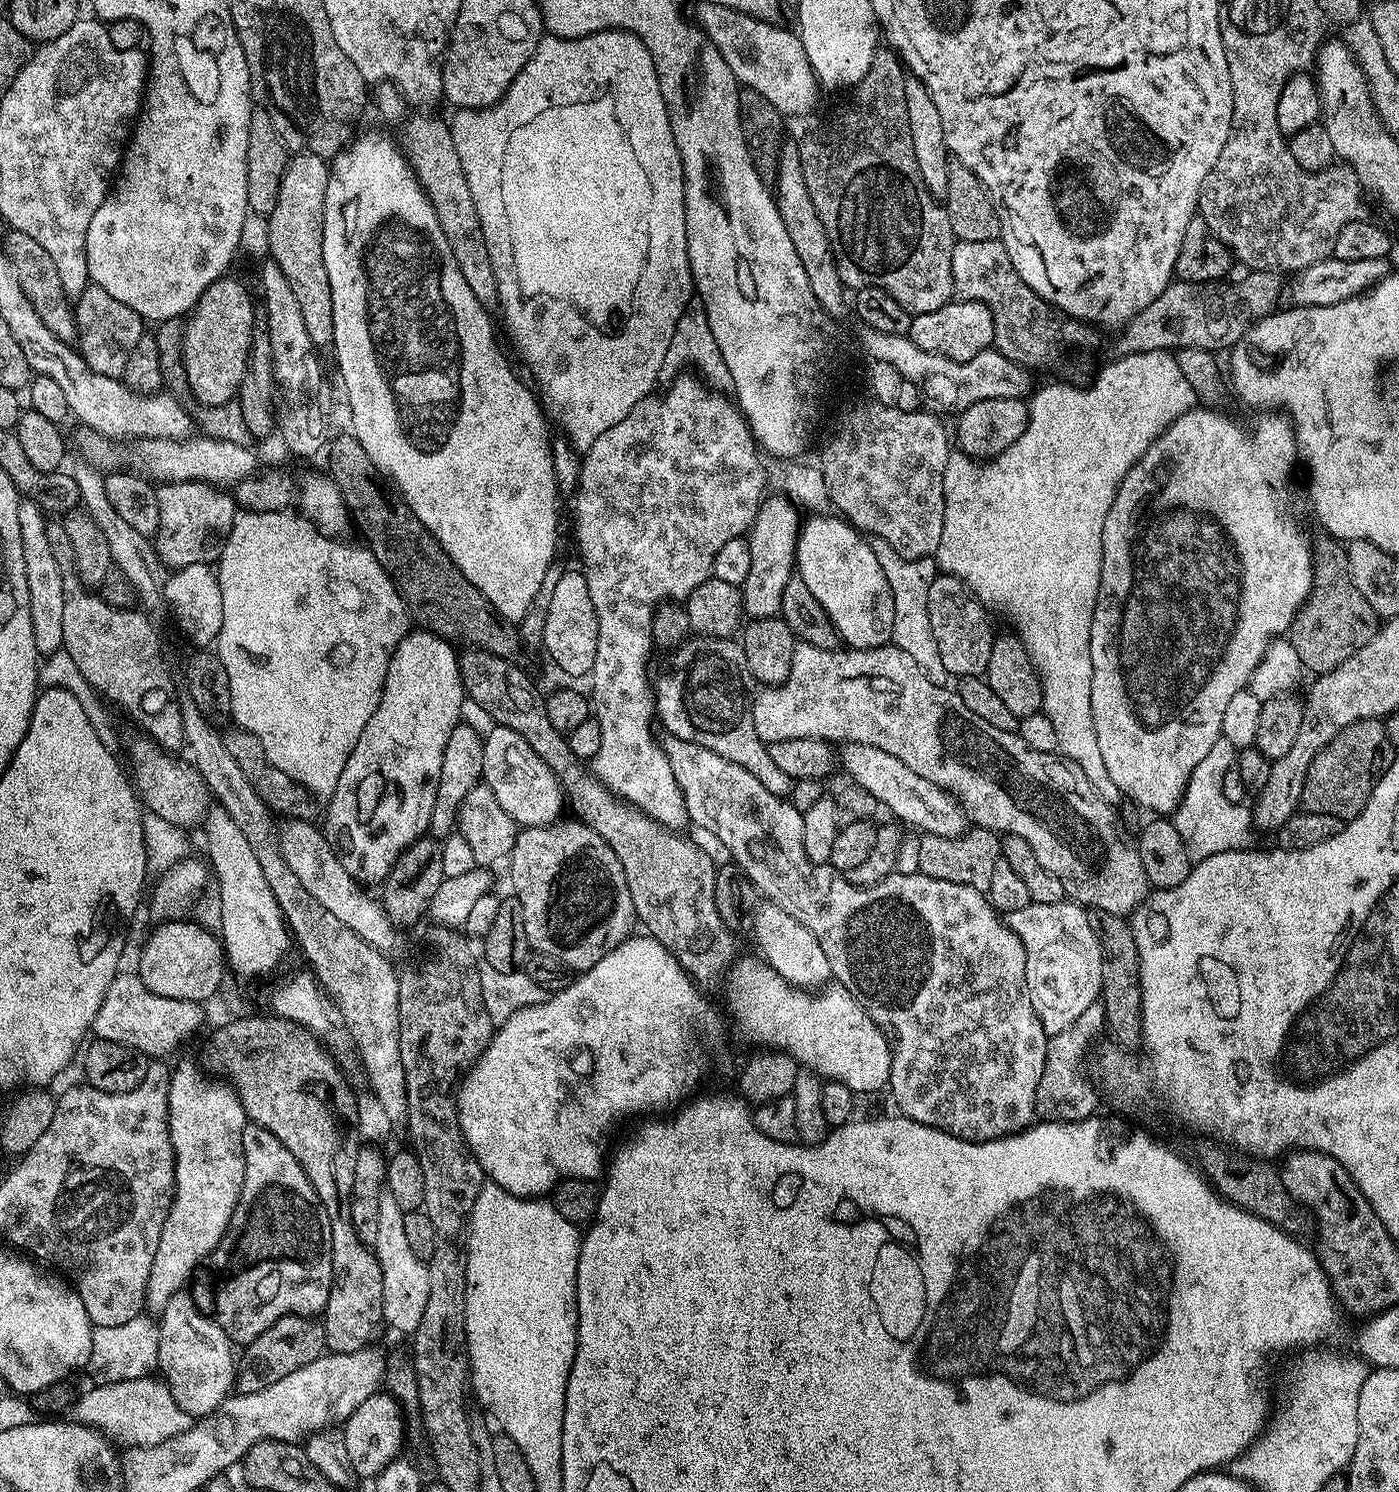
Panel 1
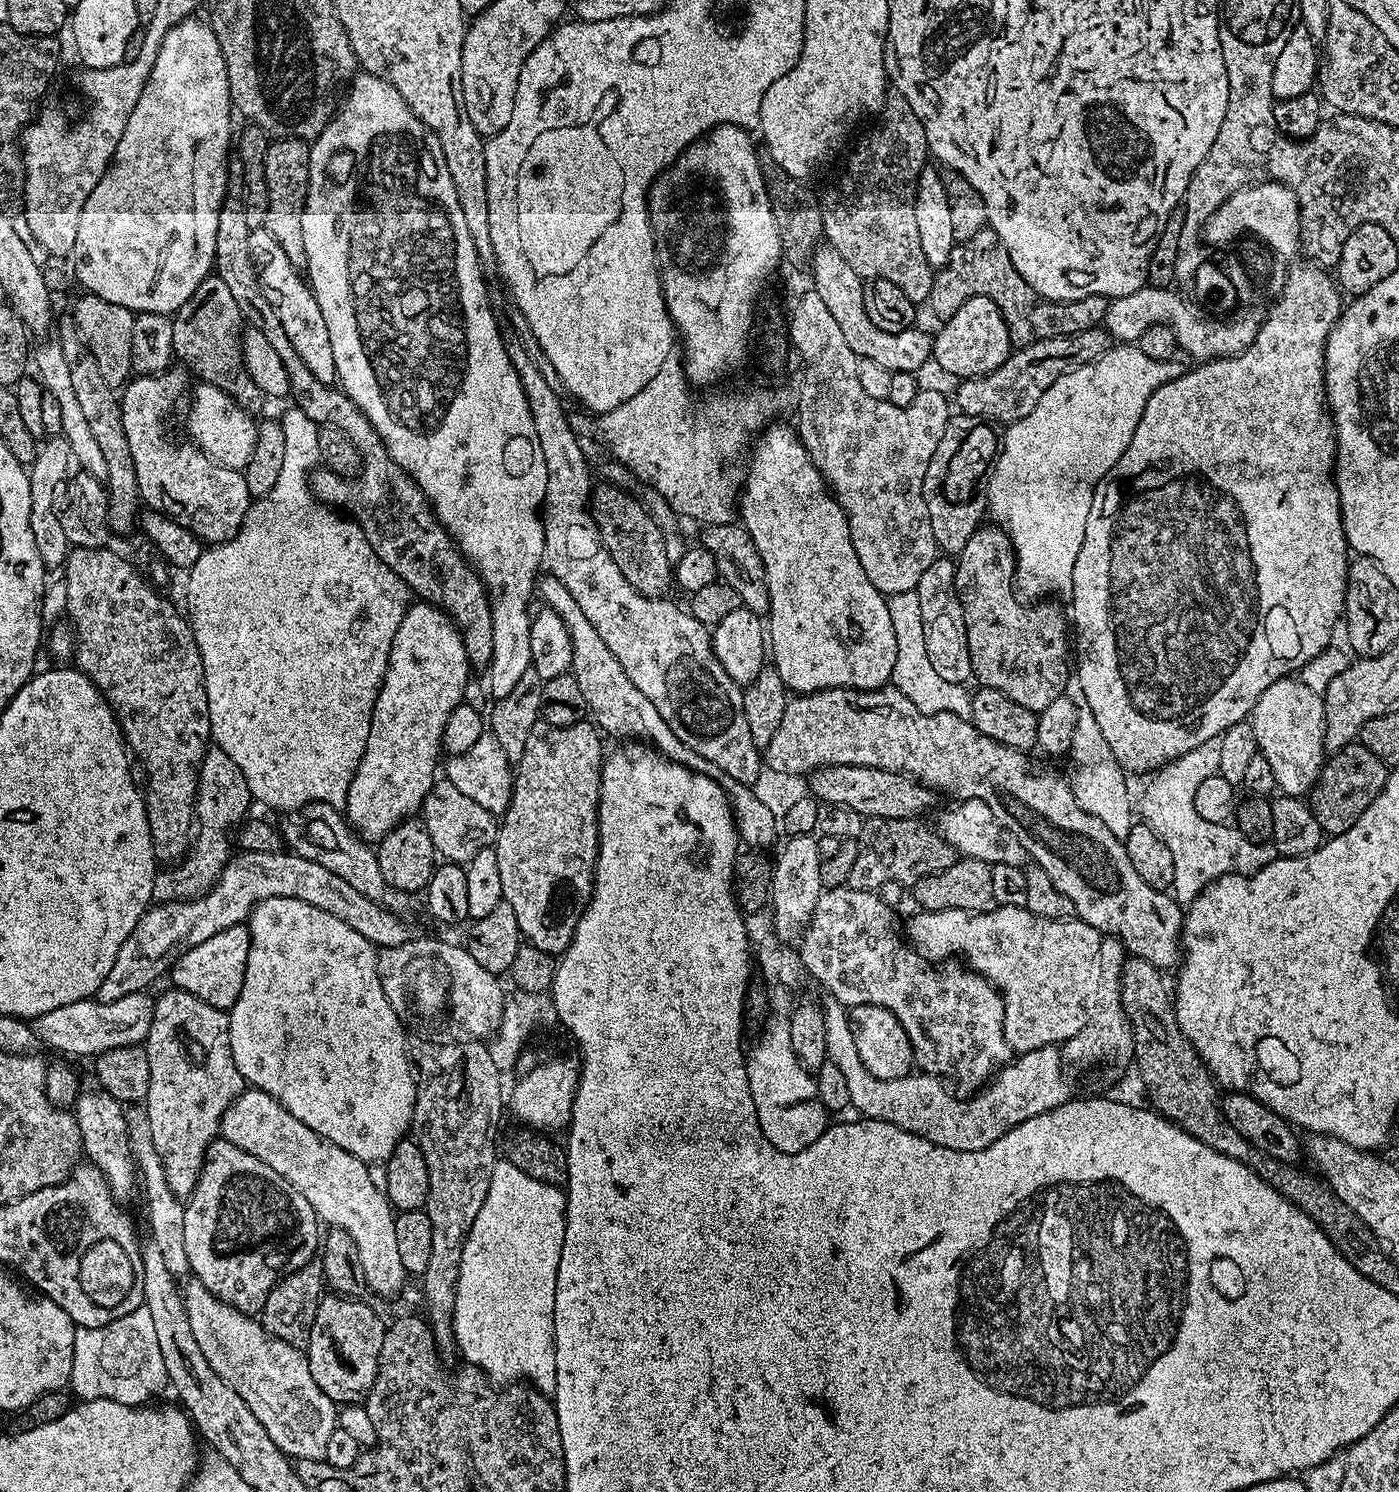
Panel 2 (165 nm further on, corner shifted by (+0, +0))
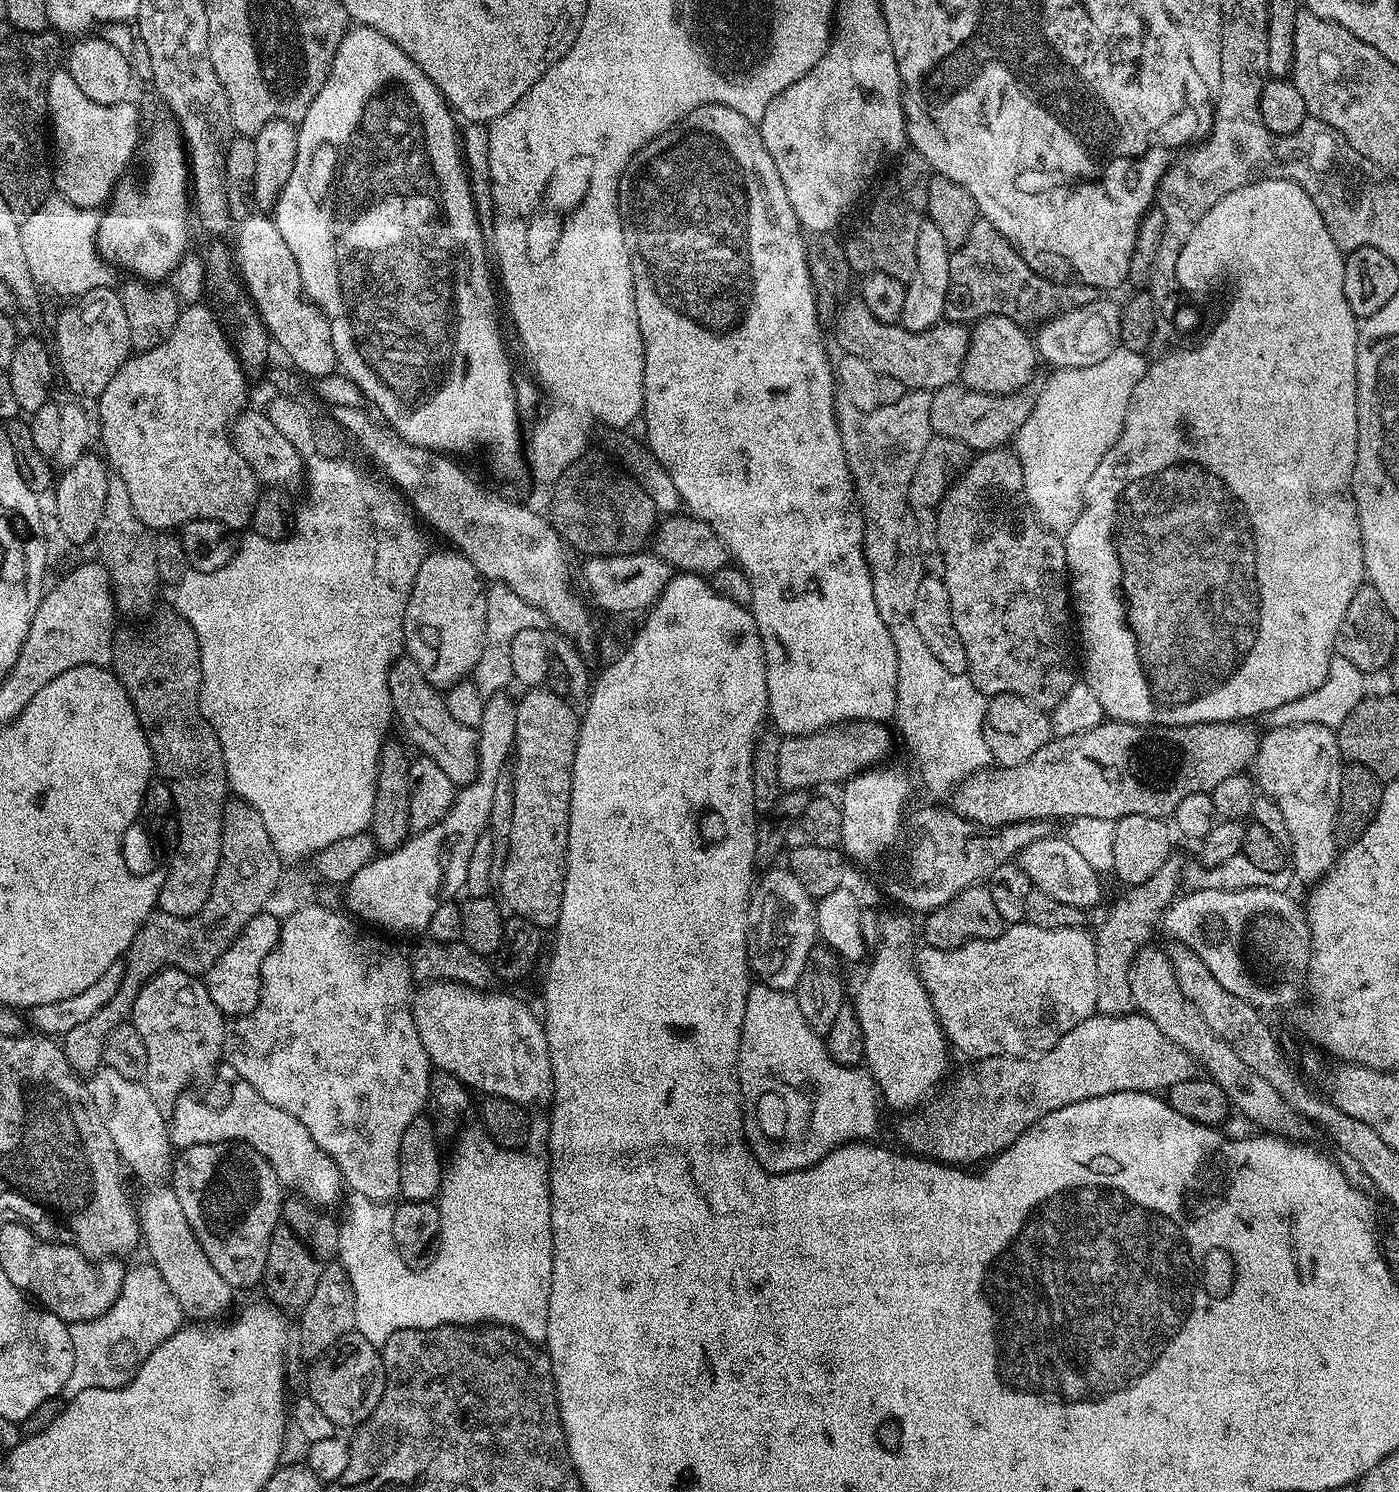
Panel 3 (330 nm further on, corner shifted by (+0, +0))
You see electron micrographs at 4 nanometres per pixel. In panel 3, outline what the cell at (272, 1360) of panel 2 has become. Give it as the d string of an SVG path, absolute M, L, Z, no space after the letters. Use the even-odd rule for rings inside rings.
M170 1186L152 1188L138 1200L138 1219L142 1231L142 1244L148 1247L147 1259L166 1278L170 1292L182 1306L185 1317L192 1322L212 1322L228 1308L234 1296L234 1289L214 1270L206 1250L198 1242L190 1222L186 1222L186 1213Z

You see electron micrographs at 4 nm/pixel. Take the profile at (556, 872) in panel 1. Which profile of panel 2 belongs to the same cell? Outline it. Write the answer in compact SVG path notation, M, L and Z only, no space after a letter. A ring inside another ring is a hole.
M538 719L526 737L522 758L514 766L512 797L496 829L494 847L502 877L503 903L514 909L521 937L553 958L572 945L574 930L592 900L600 849L600 779L606 759L606 747L599 735L597 725L592 722L554 726Z

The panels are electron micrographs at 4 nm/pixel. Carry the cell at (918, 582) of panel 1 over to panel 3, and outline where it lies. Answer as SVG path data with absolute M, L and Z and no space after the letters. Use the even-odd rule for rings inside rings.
M911 618L899 620L891 625L894 654L898 658L898 682L896 683L896 714L894 724L900 727L910 751L916 755L916 764L920 767L920 776L932 796L947 797L958 784L963 784L975 772L982 772L993 763L990 746L986 746L984 737L984 719L988 709L989 697L980 692L967 675L955 676L930 654L918 626Z

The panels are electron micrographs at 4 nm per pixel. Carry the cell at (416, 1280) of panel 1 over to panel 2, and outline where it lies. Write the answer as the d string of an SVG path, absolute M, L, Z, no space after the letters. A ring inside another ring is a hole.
M249 1087L230 1105L220 1119L219 1135L234 1146L246 1150L246 1154L254 1154L254 1158L266 1162L270 1170L278 1170L278 1174L282 1174L282 1178L286 1178L286 1182L290 1182L290 1186L294 1186L294 1190L298 1190L298 1194L302 1194L302 1198L310 1202L317 1217L325 1225L346 1230L346 1234L354 1238L358 1246L358 1258L362 1261L362 1274L366 1274L366 1282L371 1291L376 1291L380 1296L396 1296L403 1290L406 1273L394 1239L394 1209L388 1203L388 1197L381 1185L372 1181L372 1176L368 1173L371 1172L369 1165L354 1158L354 1154L342 1150L342 1146L334 1146L334 1142L314 1134L310 1126L298 1122L298 1118L294 1118L290 1110L283 1108L276 1097L260 1091L259 1088Z

